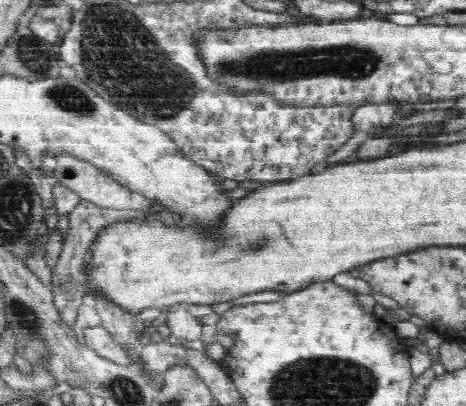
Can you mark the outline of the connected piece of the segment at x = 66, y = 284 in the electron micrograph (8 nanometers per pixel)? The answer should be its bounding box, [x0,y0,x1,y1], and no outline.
[51,200,134,325]

